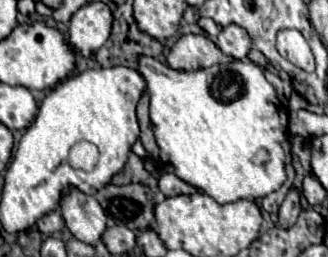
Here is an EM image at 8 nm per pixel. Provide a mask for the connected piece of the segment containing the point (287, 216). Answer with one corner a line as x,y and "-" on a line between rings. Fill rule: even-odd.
290,190
286,200
282,202
280,206
280,212
278,212
278,226
280,228
290,228
294,226
298,214
300,214
300,190

